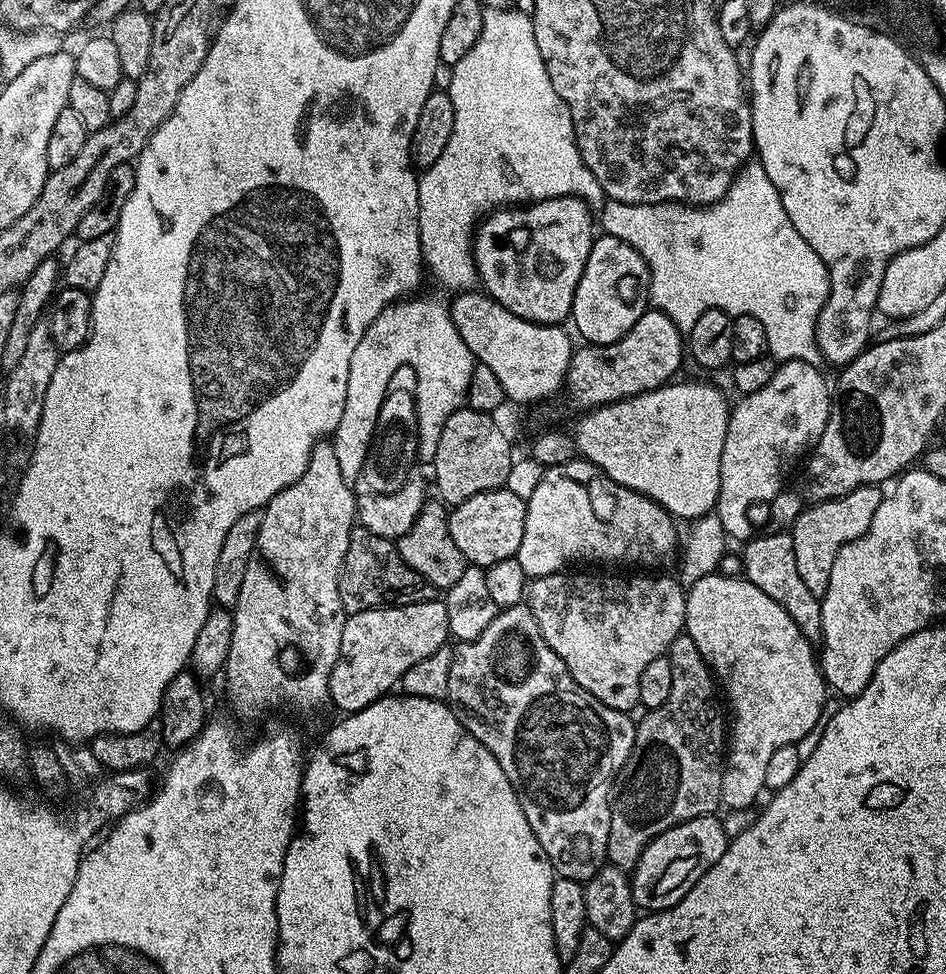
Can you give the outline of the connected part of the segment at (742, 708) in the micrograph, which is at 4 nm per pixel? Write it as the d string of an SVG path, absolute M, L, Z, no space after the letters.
M713 574L706 578L702 578L698 582L694 582L694 586L687 589L686 592L686 618L684 619L684 627L686 629L686 635L690 638L694 638L694 646L698 646L698 650L704 656L704 661L718 677L723 691L724 688L728 691L730 699L742 699L744 691L746 691L747 688L753 688L753 690L764 699L761 704L736 704L733 706L732 712L730 708L730 743L726 748L726 763L724 765L724 773L722 774L720 803L725 809L734 812L744 812L759 798L760 792L763 793L765 791L766 766L770 763L772 755L778 750L782 750L782 746L790 746L791 744L796 745L810 729L817 727L817 725L821 723L822 717L824 716L824 702L826 699L824 673L820 670L818 656L814 651L813 645L802 634L802 630L798 630L794 618L790 618L790 614L786 614L786 610L782 610L782 606L778 606L778 602L774 602L774 598L766 598L766 594L762 594L762 590L758 590L758 586L754 586L749 580L738 576Z

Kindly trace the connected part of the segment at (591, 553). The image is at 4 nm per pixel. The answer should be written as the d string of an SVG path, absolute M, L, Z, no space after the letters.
M573 458L566 461L562 466L544 469L542 482L538 482L538 487L534 490L534 494L530 494L530 498L526 503L528 506L526 510L526 530L522 530L522 546L518 546L515 558L529 578L565 571L569 566L575 565L572 564L575 560L605 560L608 564L616 564L619 560L625 560L628 564L645 564L645 566L648 567L645 569L648 570L664 570L667 569L664 567L666 567L675 556L677 559L678 536L676 540L676 527L678 527L678 524L672 515L662 506L658 506L658 502L654 502L650 498L646 498L626 486L618 486L618 482L614 482L605 472L601 472L598 466L594 466L590 461L583 458Z

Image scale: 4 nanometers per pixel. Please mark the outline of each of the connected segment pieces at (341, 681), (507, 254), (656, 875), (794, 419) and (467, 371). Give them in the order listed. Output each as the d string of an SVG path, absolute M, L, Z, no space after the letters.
M440 598L417 604L398 604L390 608L351 613L344 621L340 657L330 674L331 707L341 708L341 713L344 714L361 712L375 700L389 695L399 685L406 670L414 666L414 662L422 662L422 658L430 658L434 650L445 647L449 640L448 615L443 599Z
M559 196L553 200L537 200L531 207L505 206L489 212L475 229L472 242L476 275L479 283L484 283L483 291L518 318L535 324L563 325L571 317L574 294L592 249L594 231L588 204L587 199L579 196Z
M716 814L690 818L670 830L658 834L644 847L635 868L630 872L632 893L637 909L648 914L655 914L667 908L673 908L675 904L682 902L682 898L686 898L686 894L690 894L694 885L707 874L710 866L714 866L714 862L718 862L718 858L722 858L722 854L728 848L729 839L730 834L724 829L723 819Z
M785 360L777 367L774 378L749 396L740 396L731 405L728 414L728 429L726 430L726 446L722 446L722 466L720 467L720 489L716 499L714 515L722 522L725 537L732 536L739 542L752 539L754 529L744 515L751 504L767 505L779 492L785 491L784 479L792 472L796 463L801 463L802 457L822 438L822 430L826 430L828 415L832 409L830 384L824 381L821 369L814 364L801 360Z
M424 296L421 300L417 298L405 298L395 304L390 305L366 330L362 342L358 342L358 347L354 349L354 354L350 358L350 378L346 382L346 402L342 410L342 422L336 428L332 443L334 444L334 455L338 458L338 467L342 470L342 478L350 472L350 462L346 460L346 440L350 440L350 428L346 428L350 422L377 422L379 410L383 404L384 396L387 395L390 388L393 387L392 379L396 376L399 368L404 368L409 364L412 372L416 377L414 384L417 389L423 384L430 386L436 384L436 400L438 400L438 424L446 424L446 418L454 414L459 408L465 407L468 398L468 387L474 361L472 351L462 342L462 336L452 321L452 313L447 303L443 304L440 300L431 300L430 297Z

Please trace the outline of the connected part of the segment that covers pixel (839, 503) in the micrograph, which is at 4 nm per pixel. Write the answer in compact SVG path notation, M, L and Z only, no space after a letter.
M869 486L821 504L807 505L800 517L791 524L798 574L802 578L802 583L810 589L810 594L824 597L830 586L830 569L834 567L834 558L838 558L838 550L854 542L854 538L866 534L870 518L874 518L874 510L878 510L882 499L880 491L879 487Z

